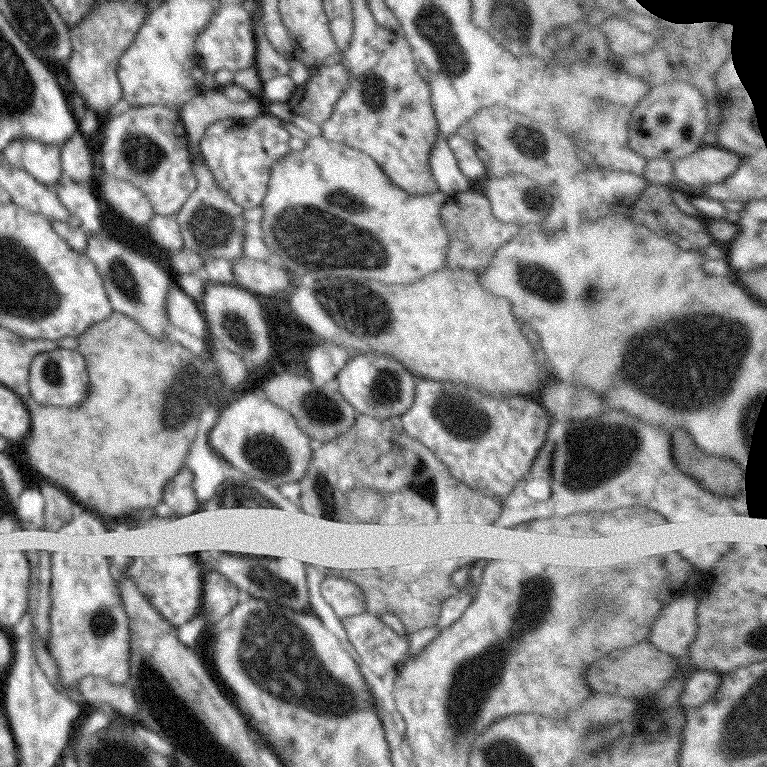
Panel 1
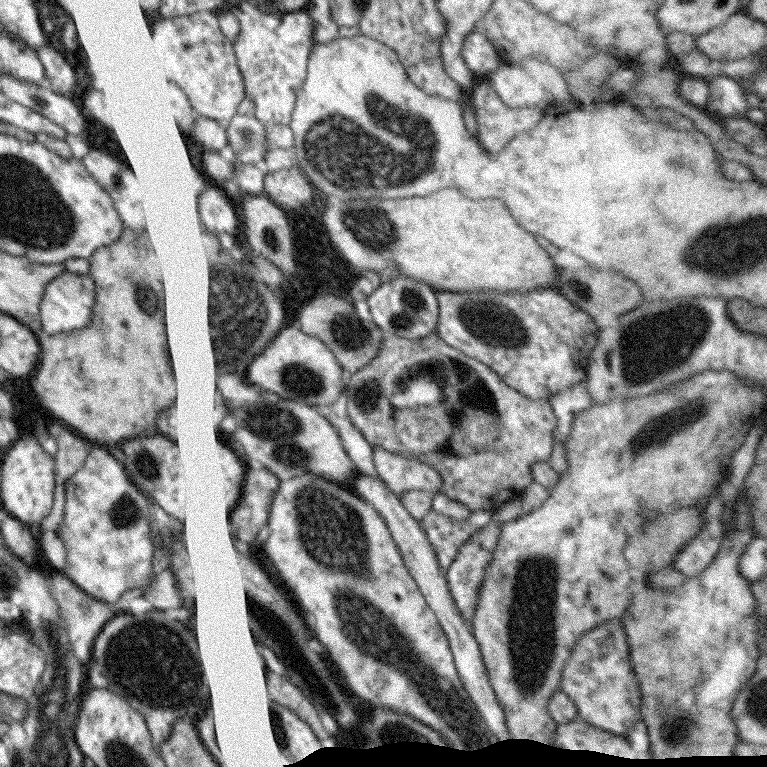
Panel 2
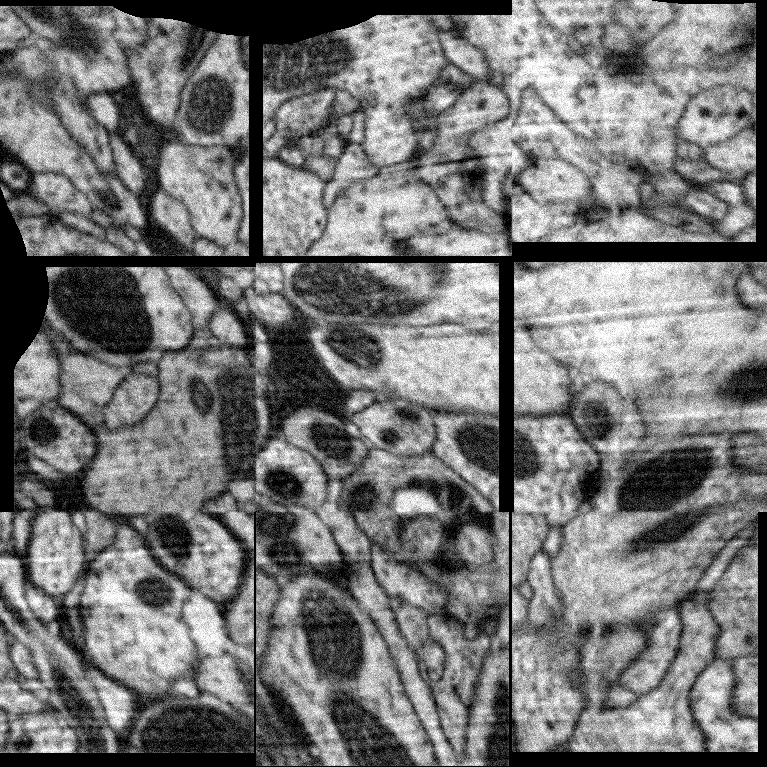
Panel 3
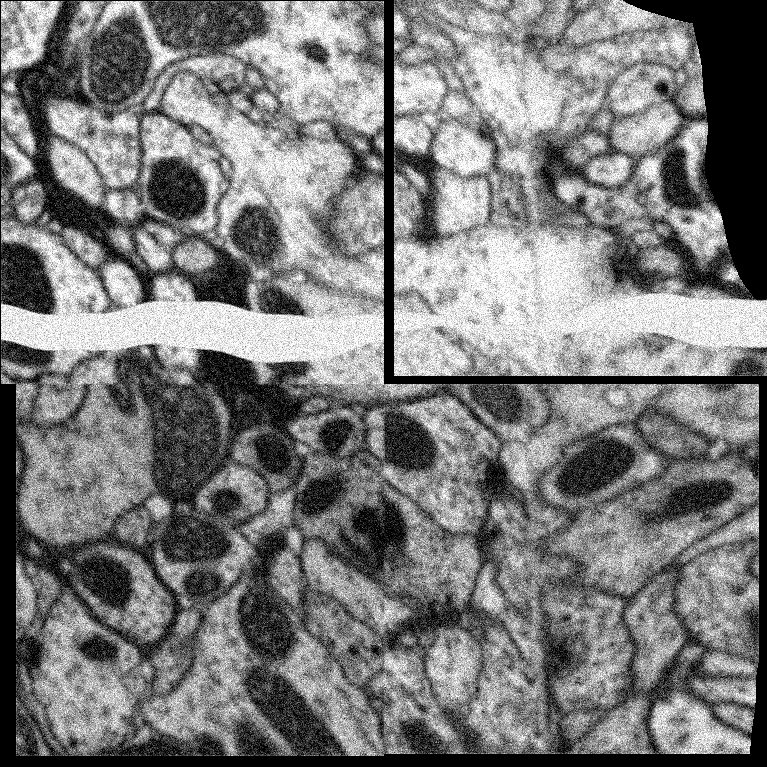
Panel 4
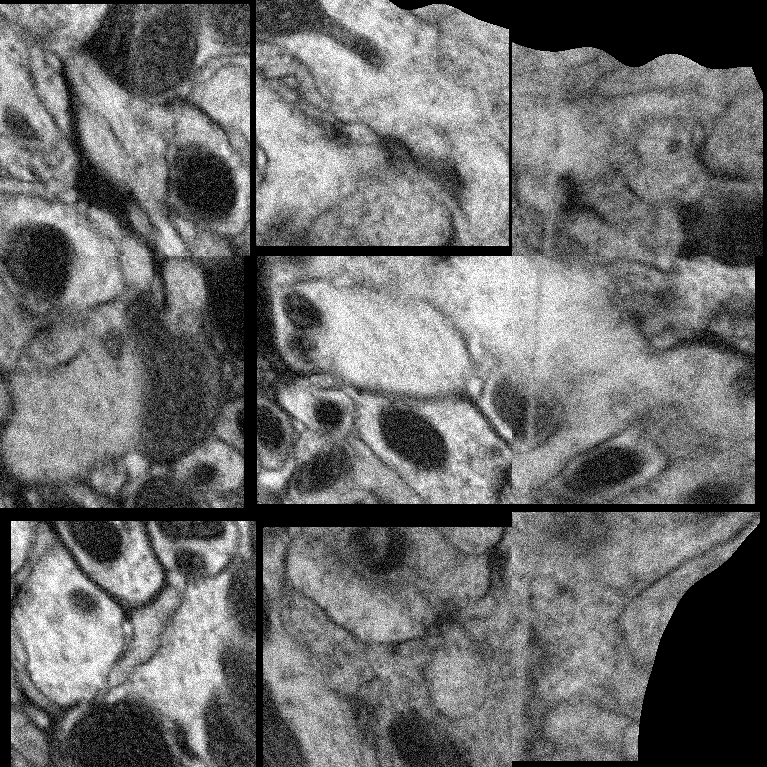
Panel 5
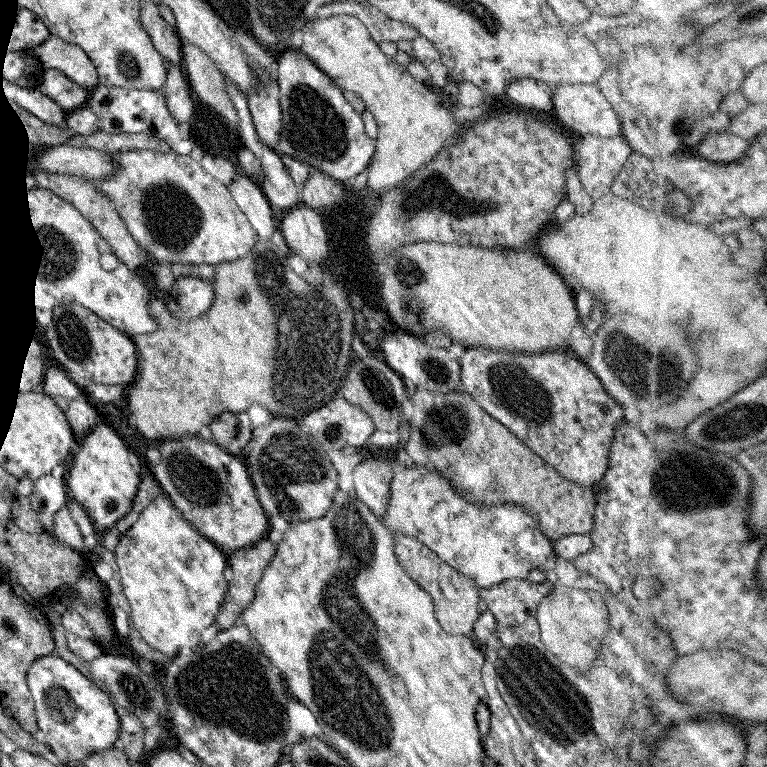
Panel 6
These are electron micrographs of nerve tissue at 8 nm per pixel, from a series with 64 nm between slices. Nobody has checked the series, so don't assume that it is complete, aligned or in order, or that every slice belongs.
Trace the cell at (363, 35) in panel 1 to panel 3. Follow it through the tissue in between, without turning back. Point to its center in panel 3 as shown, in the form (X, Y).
(448, 165)

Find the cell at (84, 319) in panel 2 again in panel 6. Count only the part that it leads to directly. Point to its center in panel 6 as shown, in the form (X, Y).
(194, 295)

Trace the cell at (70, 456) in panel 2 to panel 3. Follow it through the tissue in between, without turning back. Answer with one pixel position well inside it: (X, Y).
(101, 532)

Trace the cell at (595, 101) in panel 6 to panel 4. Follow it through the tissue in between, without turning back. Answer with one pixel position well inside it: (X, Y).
(467, 151)

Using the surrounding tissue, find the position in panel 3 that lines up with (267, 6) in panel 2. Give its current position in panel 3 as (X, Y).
(294, 160)

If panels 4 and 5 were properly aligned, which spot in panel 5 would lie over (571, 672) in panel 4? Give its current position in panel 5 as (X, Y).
(553, 673)

